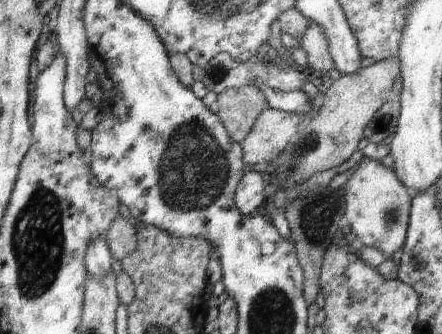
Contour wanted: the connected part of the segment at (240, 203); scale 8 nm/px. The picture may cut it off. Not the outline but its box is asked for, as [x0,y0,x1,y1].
[234,170,270,215]

